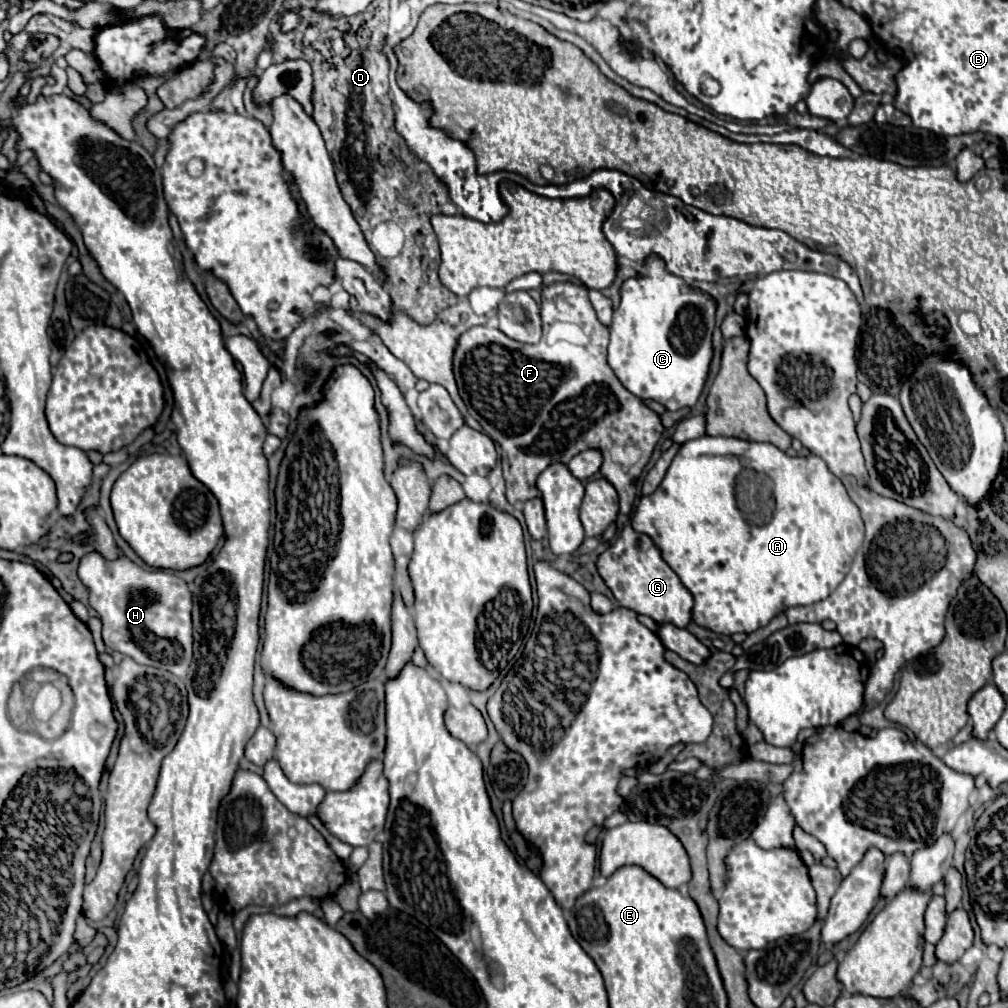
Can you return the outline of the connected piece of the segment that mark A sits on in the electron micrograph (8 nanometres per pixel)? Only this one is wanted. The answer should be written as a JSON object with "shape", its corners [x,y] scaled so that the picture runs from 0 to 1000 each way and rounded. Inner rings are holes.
{"shape":[[[702,431],[677,440],[651,488],[635,494],[627,510],[627,524],[649,536],[675,577],[687,587],[687,615],[722,631],[730,627],[744,629],[780,603],[821,593],[841,569],[845,552],[857,536],[853,506],[841,494],[835,478],[821,468],[817,456],[808,450],[784,454],[766,440]]]}

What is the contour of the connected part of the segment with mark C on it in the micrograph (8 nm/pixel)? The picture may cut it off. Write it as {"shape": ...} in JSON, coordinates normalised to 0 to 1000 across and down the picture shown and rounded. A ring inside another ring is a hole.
{"shape":[[[645,252],[639,262],[637,262],[637,268],[633,270],[633,274],[629,276],[623,276],[617,280],[615,284],[615,304],[609,308],[609,317],[607,317],[607,325],[605,325],[605,343],[603,343],[603,361],[605,365],[609,367],[609,371],[613,373],[613,377],[617,379],[619,385],[623,385],[629,393],[633,395],[645,395],[645,397],[651,397],[655,399],[657,403],[661,403],[663,407],[673,407],[673,405],[687,405],[698,385],[698,379],[702,375],[702,365],[704,365],[704,359],[706,359],[706,351],[708,351],[708,345],[706,345],[706,329],[708,329],[708,323],[710,323],[710,298],[692,288],[692,286],[687,286],[679,276],[675,274],[669,274],[661,268],[661,262],[659,258],[653,254],[653,252]]]}

